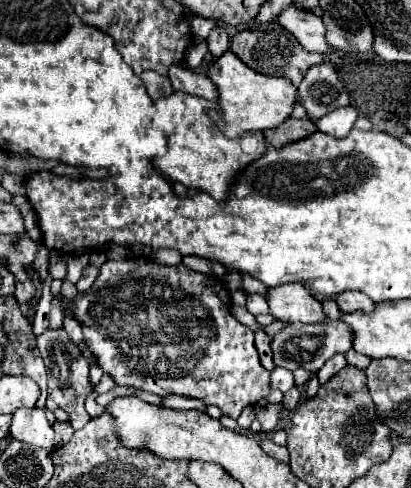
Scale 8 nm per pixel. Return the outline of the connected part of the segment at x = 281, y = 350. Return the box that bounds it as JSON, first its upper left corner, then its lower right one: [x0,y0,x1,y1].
[271,318,353,372]

